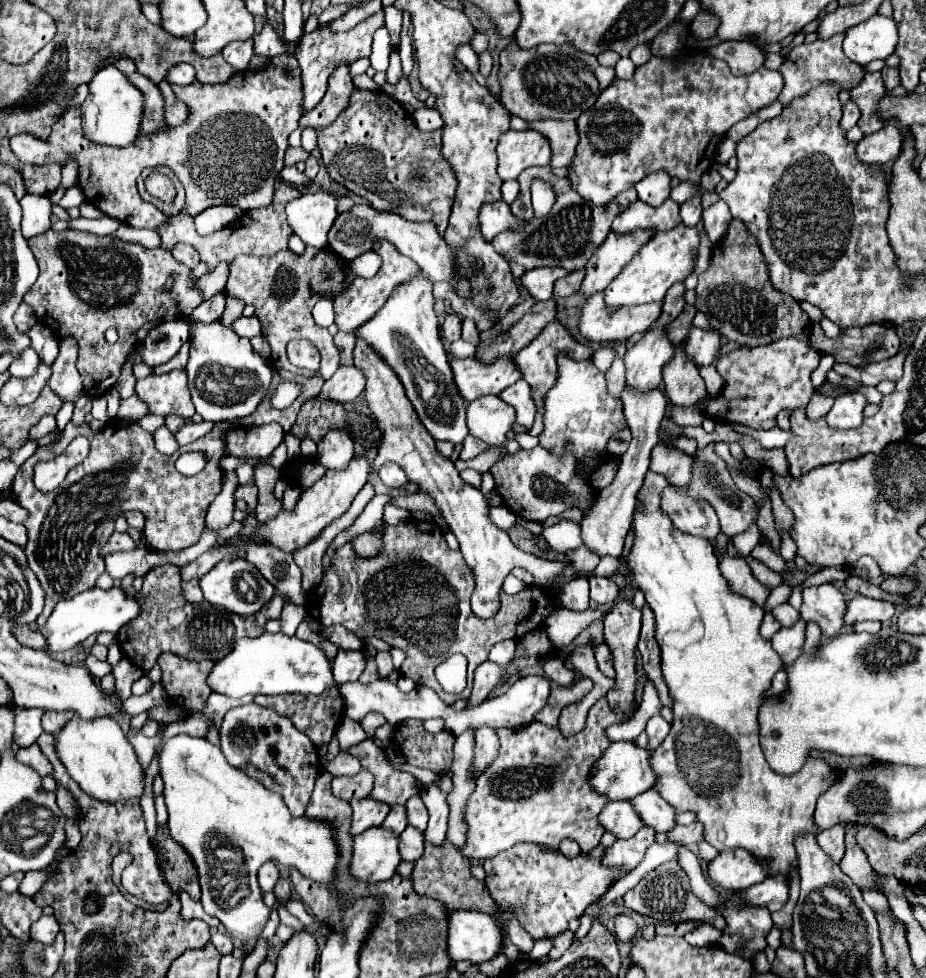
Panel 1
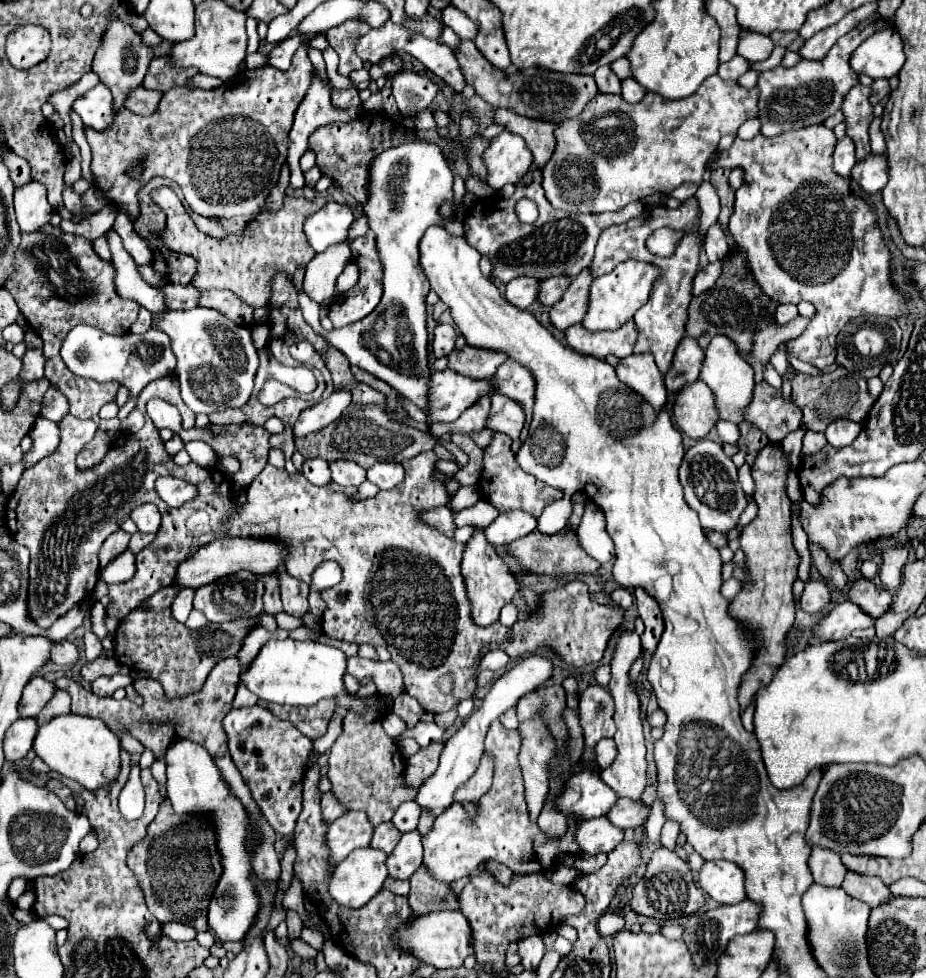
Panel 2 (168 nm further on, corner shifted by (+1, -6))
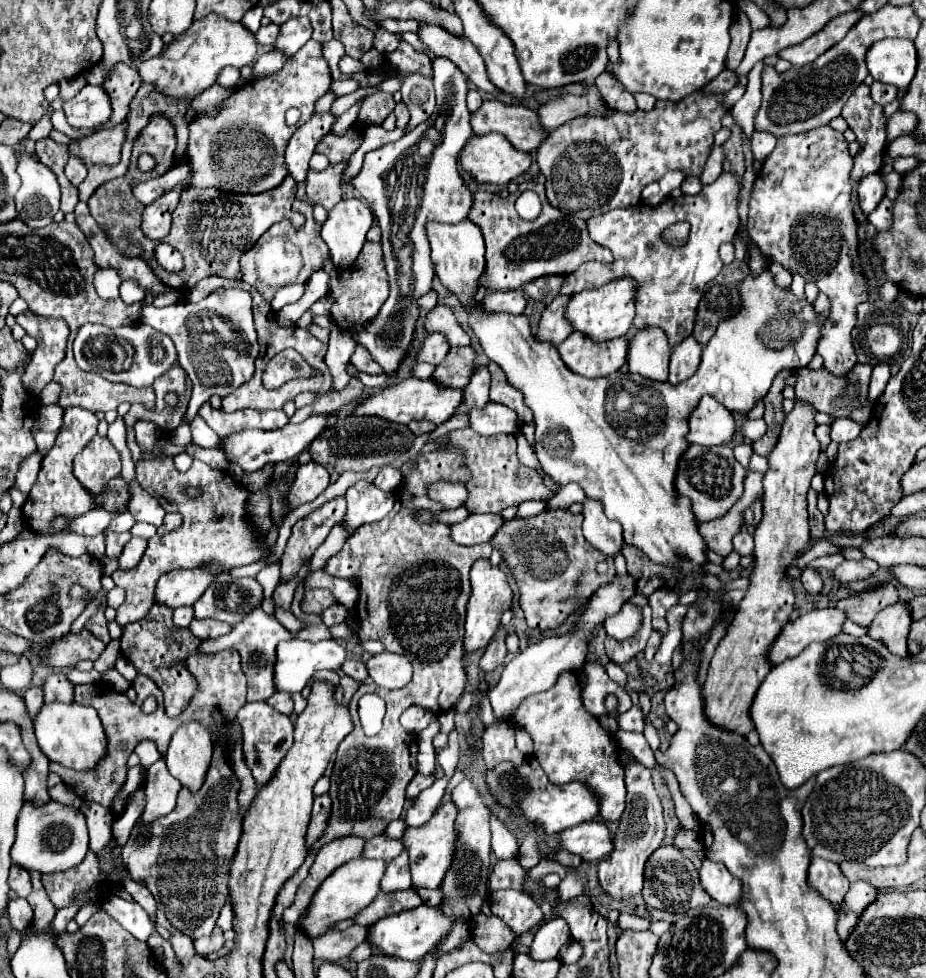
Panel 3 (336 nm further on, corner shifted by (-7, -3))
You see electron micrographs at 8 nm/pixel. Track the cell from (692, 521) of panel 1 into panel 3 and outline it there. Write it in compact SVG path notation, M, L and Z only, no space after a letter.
M738 533L738 535L734 537L734 551L736 551L738 555L752 555L752 551L754 551L754 541L752 541L752 537L750 537L748 533Z

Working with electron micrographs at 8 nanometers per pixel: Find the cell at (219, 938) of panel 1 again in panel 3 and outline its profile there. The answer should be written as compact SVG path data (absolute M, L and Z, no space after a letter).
M210 935L210 937L202 937L202 939L196 939L194 941L194 949L200 957L204 955L212 955L212 953L218 953L224 945L224 937L222 935Z

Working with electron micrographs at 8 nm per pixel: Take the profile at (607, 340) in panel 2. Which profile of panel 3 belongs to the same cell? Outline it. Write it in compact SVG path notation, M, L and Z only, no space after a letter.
M572 333L558 345L558 353L570 371L590 379L604 377L616 373L626 363L628 337L598 345L580 333Z

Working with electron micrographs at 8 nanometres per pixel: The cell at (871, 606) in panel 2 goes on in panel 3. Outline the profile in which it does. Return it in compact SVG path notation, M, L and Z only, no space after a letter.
M882 585L878 589L872 591L864 591L864 593L856 593L850 595L842 601L836 603L836 607L840 611L844 611L844 615L848 619L852 619L856 625L868 627L872 623L872 619L888 605L898 601L898 593L892 585Z

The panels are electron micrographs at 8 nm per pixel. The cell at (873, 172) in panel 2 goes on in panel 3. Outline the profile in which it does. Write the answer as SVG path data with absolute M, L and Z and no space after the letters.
M872 173L860 181L858 203L864 215L870 215L876 209L876 205L882 201L882 197L884 197L884 183L880 173Z

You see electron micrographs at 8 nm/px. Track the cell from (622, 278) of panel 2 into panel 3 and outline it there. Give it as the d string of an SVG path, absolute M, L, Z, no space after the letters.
M622 277L600 289L582 291L580 295L574 295L570 299L564 317L568 319L574 331L580 331L594 343L604 343L616 337L624 337L630 331L634 319L634 289L636 289L634 281Z

